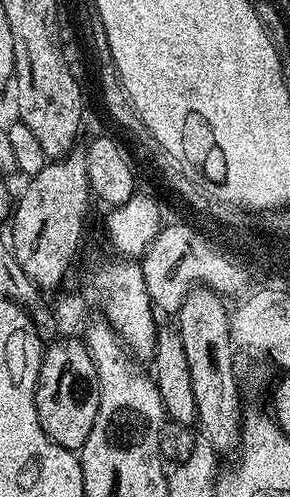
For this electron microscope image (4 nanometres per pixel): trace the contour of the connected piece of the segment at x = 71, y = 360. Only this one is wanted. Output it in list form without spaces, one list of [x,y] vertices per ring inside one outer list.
[[[63,336],[45,346],[34,402],[46,438],[65,449],[81,450],[92,423],[96,423],[96,407],[100,403],[96,363],[92,363],[85,340]]]

